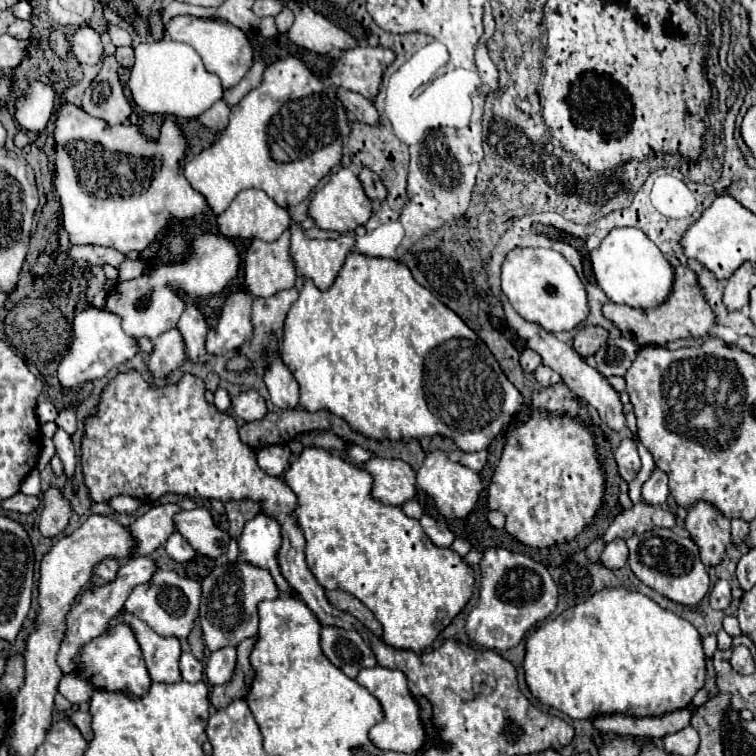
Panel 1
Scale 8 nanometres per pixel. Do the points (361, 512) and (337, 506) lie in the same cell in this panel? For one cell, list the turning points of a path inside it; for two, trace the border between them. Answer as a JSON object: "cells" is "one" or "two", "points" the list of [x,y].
{"cells":"one","points":[[348,502]]}

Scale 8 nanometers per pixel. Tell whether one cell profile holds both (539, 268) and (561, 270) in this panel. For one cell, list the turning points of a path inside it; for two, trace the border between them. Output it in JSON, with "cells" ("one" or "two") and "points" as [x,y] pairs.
{"cells":"one","points":[[552,277]]}

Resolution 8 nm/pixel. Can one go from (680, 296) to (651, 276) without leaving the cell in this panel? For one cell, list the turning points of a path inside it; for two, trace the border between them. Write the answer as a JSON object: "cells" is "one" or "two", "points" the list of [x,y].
{"cells":"two","points":[[609,301],[616,304],[627,304],[632,306],[632,308],[655,308],[657,305],[665,302],[668,299],[669,293],[672,292],[675,267]]}

